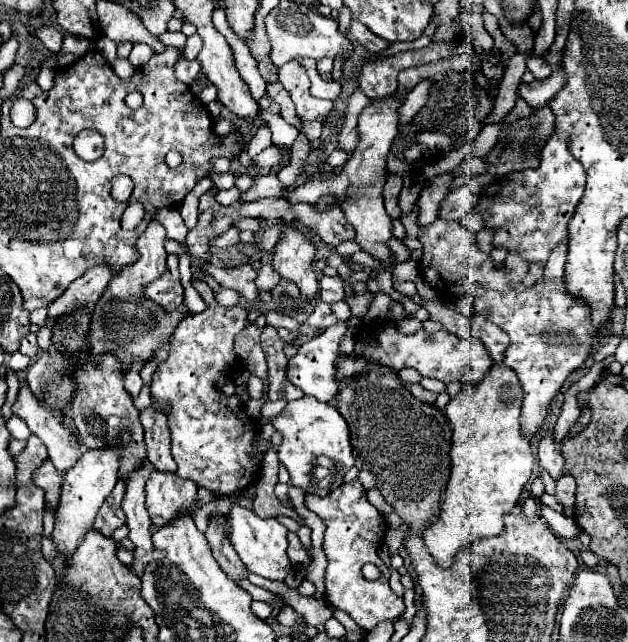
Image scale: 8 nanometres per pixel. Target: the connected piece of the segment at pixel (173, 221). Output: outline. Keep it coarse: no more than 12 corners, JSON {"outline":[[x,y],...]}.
{"outline":[[163,207],[155,219],[165,225],[167,239],[185,247],[187,227],[177,209]]}

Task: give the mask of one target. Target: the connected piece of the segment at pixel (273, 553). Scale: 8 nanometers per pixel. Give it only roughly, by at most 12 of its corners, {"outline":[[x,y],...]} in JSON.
{"outline":[[231,507],[233,547],[251,573],[283,581],[287,529]]}

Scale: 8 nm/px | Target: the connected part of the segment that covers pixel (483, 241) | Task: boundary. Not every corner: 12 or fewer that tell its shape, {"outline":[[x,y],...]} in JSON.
{"outline":[[481,229],[477,245],[483,253],[491,253],[493,229]]}

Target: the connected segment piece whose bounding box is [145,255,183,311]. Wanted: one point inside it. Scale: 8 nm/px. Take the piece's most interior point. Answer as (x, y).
(168, 292)

